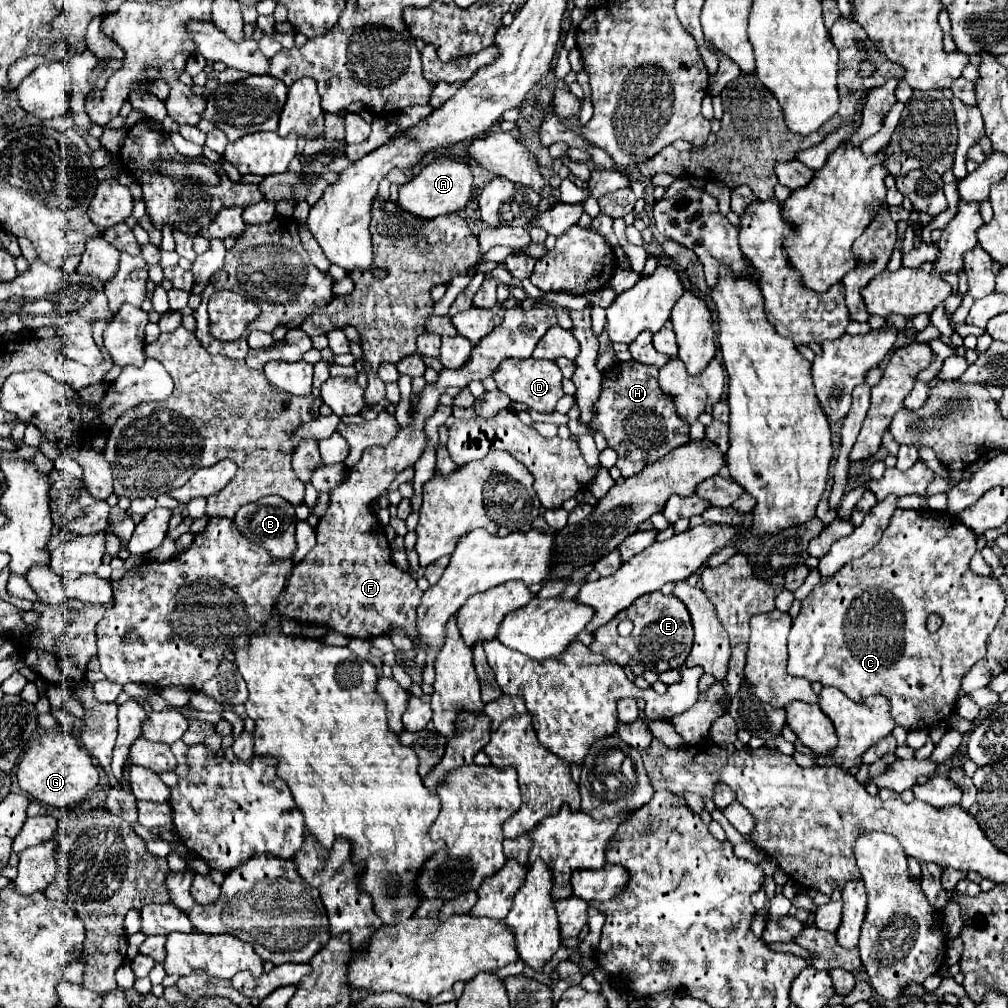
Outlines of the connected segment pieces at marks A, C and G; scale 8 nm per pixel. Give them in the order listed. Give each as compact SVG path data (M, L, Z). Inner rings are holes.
M437 157L431 165L423 167L415 179L399 187L399 207L405 209L407 213L415 213L415 217L431 221L439 215L449 215L455 213L457 209L463 209L471 197L471 183L473 173L467 163L449 157Z
M897 509L881 541L871 551L839 569L833 577L823 579L801 603L787 643L789 675L835 687L857 703L881 693L891 703L895 723L907 731L931 729L943 723L955 713L961 679L985 657L985 641L1005 609L1005 593L999 581L975 575L969 567L977 551L975 543L975 533L949 513ZM929 613L941 615L941 631L929 633L925 629Z
M49 731L33 741L25 751L17 767L17 781L21 791L37 799L39 803L67 809L81 803L97 787L99 769L93 765L91 755L71 735Z

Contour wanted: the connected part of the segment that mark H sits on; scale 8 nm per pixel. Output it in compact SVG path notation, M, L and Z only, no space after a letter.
M637 361L615 363L603 377L603 391L597 401L597 413L591 431L601 431L607 445L619 457L643 463L655 463L675 447L689 443L689 425L677 415L673 399L659 389L657 369Z

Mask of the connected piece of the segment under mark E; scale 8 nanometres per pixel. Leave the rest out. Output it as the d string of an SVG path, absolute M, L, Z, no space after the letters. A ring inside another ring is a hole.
M661 591L649 593L639 597L635 605L629 605L625 613L619 613L609 625L603 625L593 633L593 643L589 645L591 651L605 655L607 659L619 663L621 667L631 667L635 675L643 675L645 671L665 673L669 669L677 669L685 663L693 643L693 625L689 611L675 595L663 595ZM629 619L635 627L629 637L619 637L617 625L619 621Z

